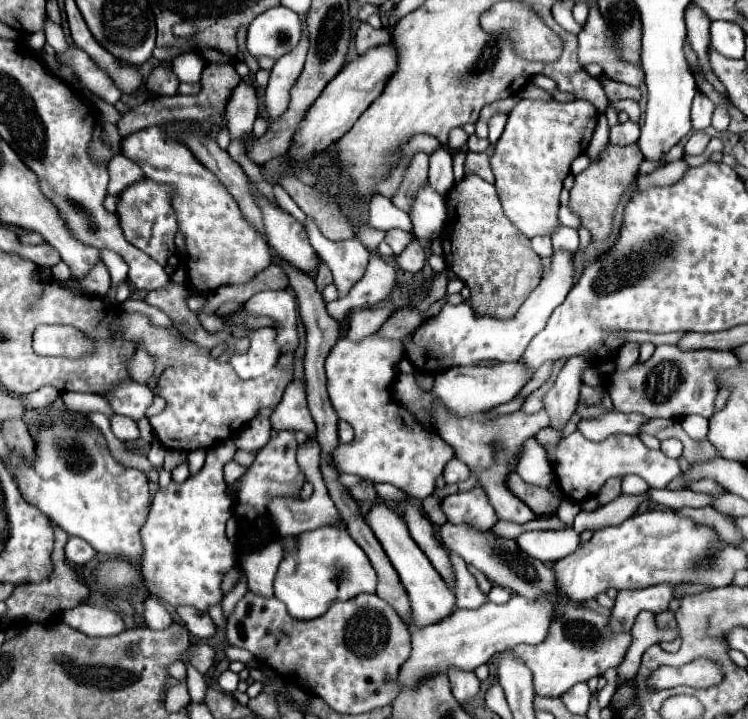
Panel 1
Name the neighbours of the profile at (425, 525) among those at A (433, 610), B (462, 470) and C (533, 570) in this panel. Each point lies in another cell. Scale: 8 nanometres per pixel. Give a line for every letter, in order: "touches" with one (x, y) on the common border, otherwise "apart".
A: touches (423, 551)
B: apart
C: touches (441, 540)

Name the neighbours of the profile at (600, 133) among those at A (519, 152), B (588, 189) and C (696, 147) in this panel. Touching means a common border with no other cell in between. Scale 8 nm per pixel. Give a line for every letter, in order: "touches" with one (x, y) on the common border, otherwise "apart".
A: touches (592, 133)
B: touches (601, 154)
C: apart

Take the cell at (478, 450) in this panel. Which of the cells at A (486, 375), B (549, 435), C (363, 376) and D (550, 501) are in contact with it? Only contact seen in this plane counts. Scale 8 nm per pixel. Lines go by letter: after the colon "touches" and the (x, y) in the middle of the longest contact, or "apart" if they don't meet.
A: touches (458, 415)
B: touches (541, 429)
C: touches (446, 442)
D: touches (517, 496)

